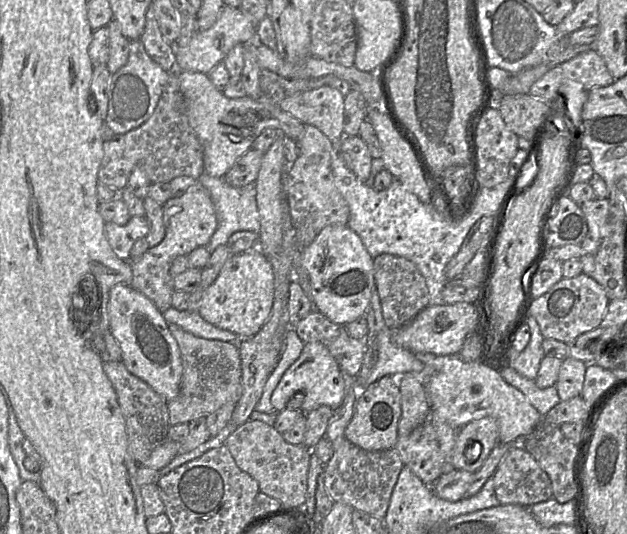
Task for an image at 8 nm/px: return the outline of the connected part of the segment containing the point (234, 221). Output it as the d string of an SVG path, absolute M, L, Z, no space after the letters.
M204 171L199 176L198 181L209 192L217 218L217 229L211 237L209 243L205 246L211 254L218 246L226 244L228 238L235 232L252 231L257 234L260 233L261 226L256 203L257 192L255 188L255 182L236 188L226 183L224 177L212 177L206 174Z

